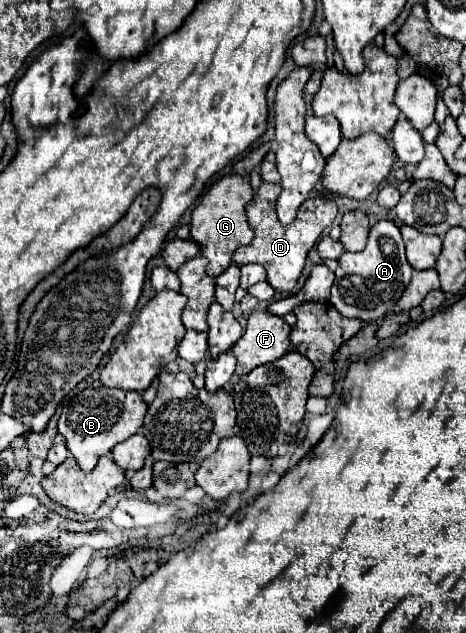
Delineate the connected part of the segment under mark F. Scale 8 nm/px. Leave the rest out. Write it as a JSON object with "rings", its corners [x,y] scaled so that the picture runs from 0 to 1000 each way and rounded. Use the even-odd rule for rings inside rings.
{"rings":[[[539,493],[521,531],[500,543],[509,566],[509,594],[534,591],[543,581],[586,572],[620,556],[620,512],[577,493]]]}

